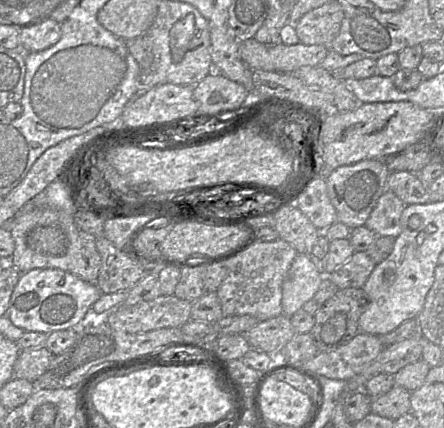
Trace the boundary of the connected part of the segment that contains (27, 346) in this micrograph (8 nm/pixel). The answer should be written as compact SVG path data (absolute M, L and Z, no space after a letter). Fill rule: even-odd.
M25 331L16 342L20 348L13 367L13 378L35 382L48 369L54 355L46 348L47 334Z

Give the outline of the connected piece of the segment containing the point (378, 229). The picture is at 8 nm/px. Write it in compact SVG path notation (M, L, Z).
M387 190L377 201L365 226L377 236L396 238L402 231L400 217L405 203L391 190Z

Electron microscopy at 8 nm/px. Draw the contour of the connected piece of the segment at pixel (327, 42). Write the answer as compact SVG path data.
M338 1L310 10L294 23L300 43L330 47L339 33L343 16L343 9Z

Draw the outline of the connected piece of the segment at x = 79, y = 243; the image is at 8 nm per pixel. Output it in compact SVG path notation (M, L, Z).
M50 208L21 209L3 227L8 227L15 242L13 255L7 262L19 272L55 268L96 283L101 267L96 239L76 226L73 215Z

